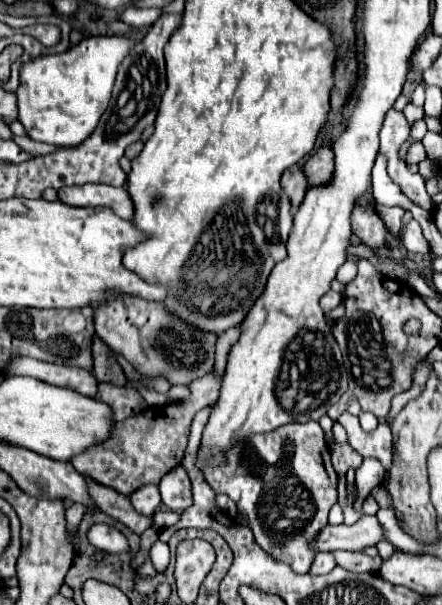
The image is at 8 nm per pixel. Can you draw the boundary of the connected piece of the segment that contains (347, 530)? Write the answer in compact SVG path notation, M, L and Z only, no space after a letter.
M363 515L355 525L327 525L319 539L311 543L315 551L335 551L335 549L347 549L347 551L363 551L363 547L377 545L379 541L385 541L385 531L379 525L376 515Z

